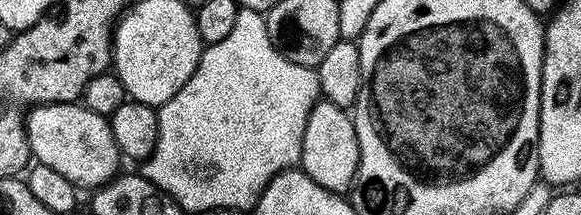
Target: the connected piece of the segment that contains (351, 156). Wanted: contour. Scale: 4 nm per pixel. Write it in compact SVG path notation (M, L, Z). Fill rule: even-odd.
M320 98L305 121L305 141L301 141L301 157L298 166L317 185L327 191L343 193L350 188L359 164L359 146L355 120L344 108L333 105L329 100Z

